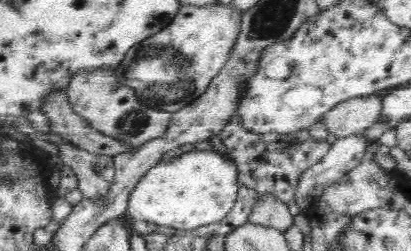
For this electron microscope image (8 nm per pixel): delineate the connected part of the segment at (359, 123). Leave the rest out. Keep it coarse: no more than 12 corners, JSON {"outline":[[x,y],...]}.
{"outline":[[381,96],[337,105],[322,119],[337,140],[379,121]]}

